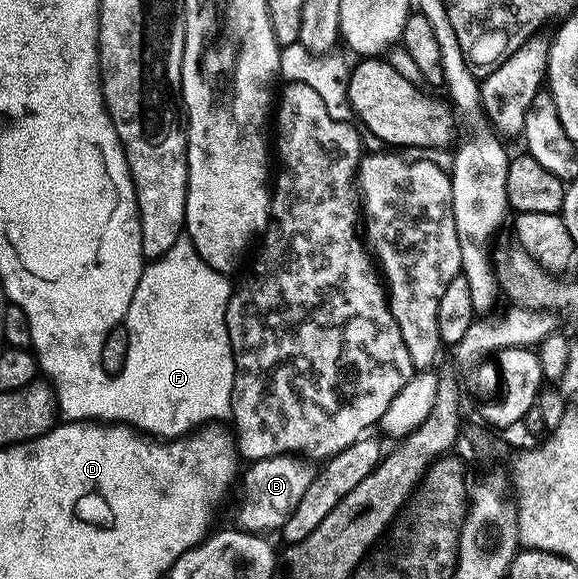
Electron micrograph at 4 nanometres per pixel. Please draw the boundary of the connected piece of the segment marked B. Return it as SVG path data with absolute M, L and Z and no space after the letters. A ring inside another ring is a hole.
M287 454L250 462L247 470L245 467L241 471L237 483L238 507L234 510L233 525L249 534L263 536L269 535L269 530L281 531L296 504L300 504L300 496L304 496L304 492L308 492L308 484L312 484L316 472L310 466L311 463L304 458Z

